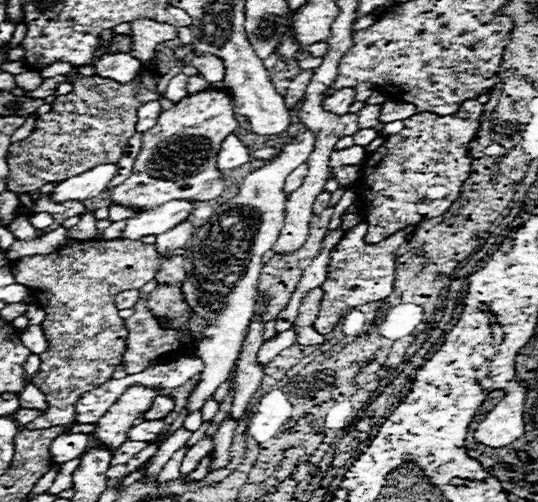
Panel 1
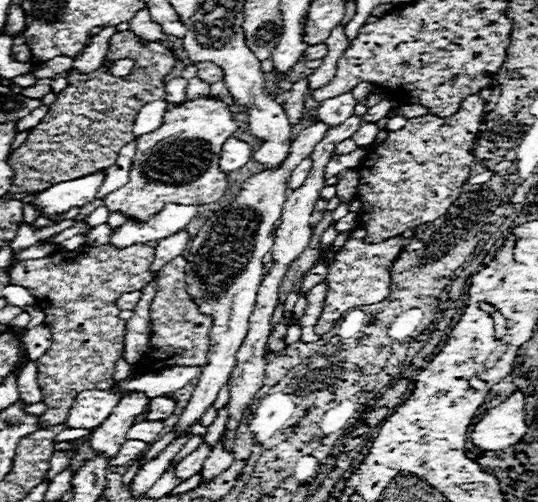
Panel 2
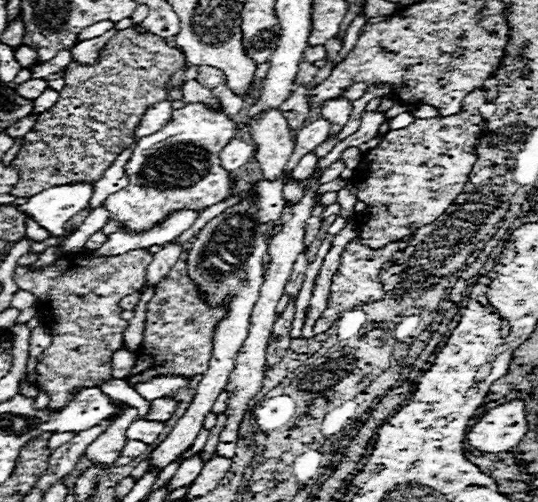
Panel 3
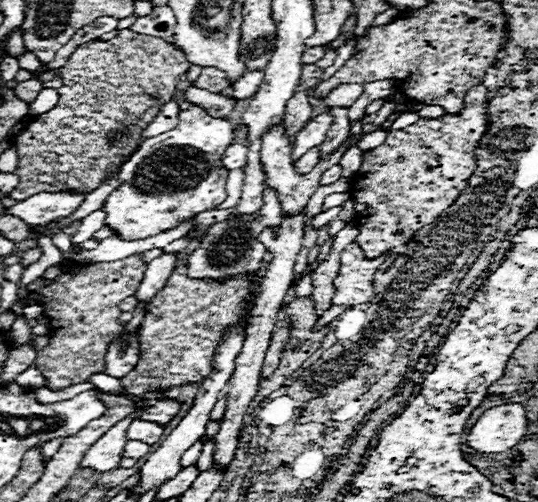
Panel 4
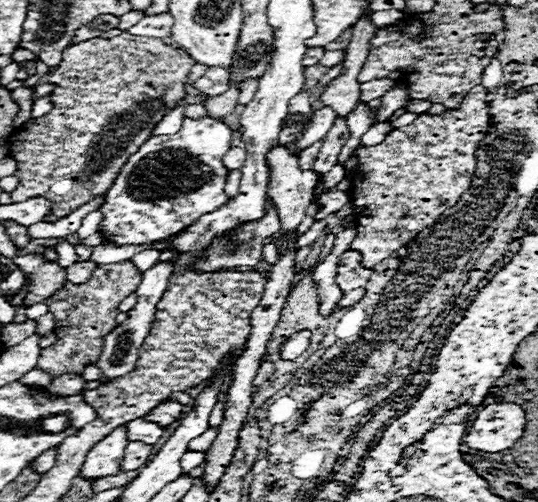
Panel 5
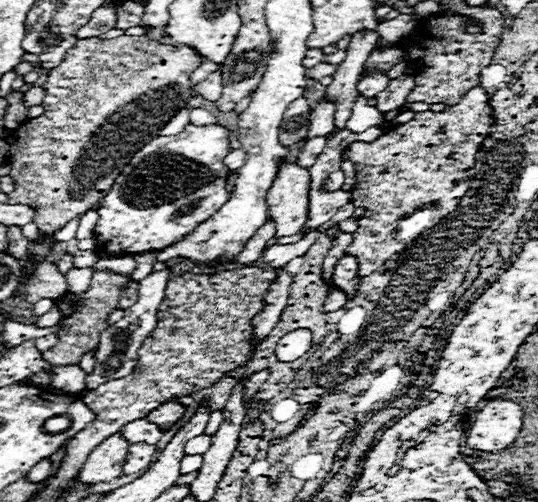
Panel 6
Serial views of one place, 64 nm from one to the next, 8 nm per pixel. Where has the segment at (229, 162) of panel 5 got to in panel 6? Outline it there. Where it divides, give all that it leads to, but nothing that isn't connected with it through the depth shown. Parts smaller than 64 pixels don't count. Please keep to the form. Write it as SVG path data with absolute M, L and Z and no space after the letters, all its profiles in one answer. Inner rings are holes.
M242 148L232 150L232 152L224 158L224 164L226 164L230 170L238 170L240 166L244 166L244 162L246 162L246 152L244 152Z

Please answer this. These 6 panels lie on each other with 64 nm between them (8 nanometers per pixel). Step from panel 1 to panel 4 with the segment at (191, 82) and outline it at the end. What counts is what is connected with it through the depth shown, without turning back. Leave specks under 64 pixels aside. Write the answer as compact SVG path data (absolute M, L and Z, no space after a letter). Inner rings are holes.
M193 84L186 90L186 100L192 102L192 104L200 104L214 118L226 118L236 108L234 106L236 100L232 96L211 93L207 90L196 88Z

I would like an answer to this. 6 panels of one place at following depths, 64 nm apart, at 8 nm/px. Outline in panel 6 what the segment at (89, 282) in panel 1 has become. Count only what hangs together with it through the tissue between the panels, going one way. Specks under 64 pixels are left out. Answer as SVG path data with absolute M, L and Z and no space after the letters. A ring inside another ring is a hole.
M96 272L92 278L92 284L88 288L88 292L84 292L82 296L70 294L66 292L64 296L58 298L56 306L62 310L62 330L58 332L58 344L46 352L42 352L42 358L48 360L52 366L58 364L78 364L82 354L88 350L96 350L98 346L98 338L100 332L104 328L108 328L108 314L118 306L120 300L120 286L126 282L124 276L118 274L106 274L106 272Z

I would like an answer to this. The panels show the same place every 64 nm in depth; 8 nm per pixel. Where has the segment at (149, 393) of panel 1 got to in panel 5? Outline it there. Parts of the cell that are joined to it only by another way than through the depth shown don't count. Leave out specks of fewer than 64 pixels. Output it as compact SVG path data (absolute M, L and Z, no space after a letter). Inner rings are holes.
M126 426L116 428L106 438L102 438L86 456L80 476L88 480L98 480L106 476L116 476L120 472L122 456L128 446Z

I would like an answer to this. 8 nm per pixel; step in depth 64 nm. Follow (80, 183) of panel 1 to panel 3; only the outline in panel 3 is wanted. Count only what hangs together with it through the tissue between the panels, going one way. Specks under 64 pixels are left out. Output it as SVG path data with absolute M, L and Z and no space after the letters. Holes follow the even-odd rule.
M92 184L54 186L40 194L34 194L32 198L28 198L28 202L20 204L18 210L46 228L54 238L62 238L60 244L64 244L64 240L68 238L64 224L88 204L92 190Z

